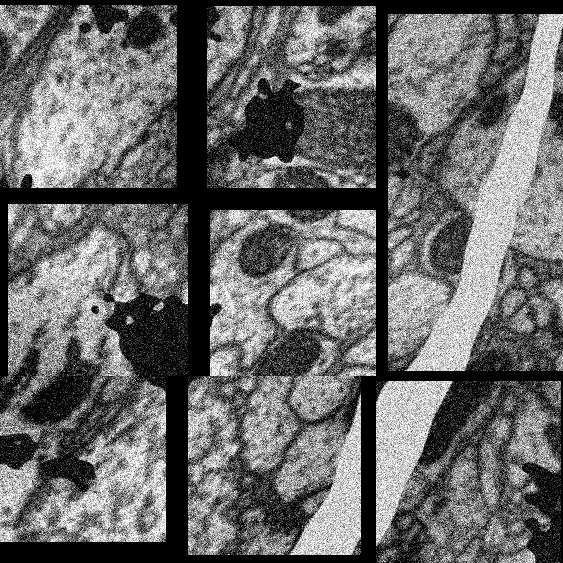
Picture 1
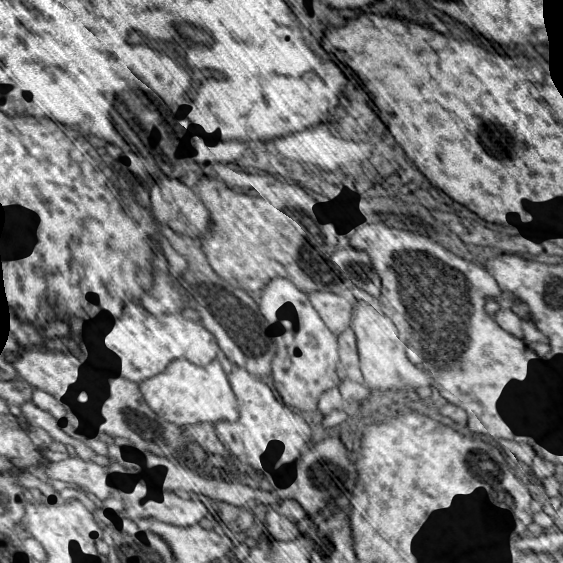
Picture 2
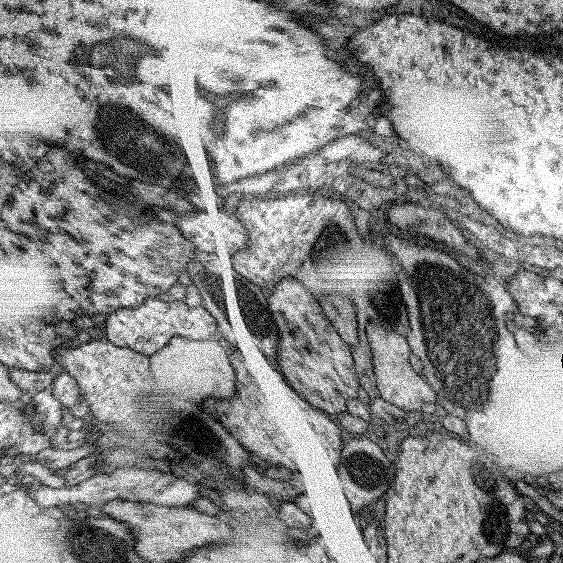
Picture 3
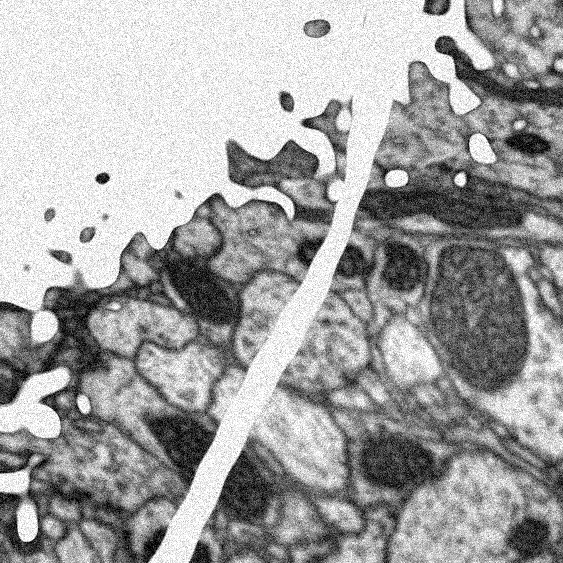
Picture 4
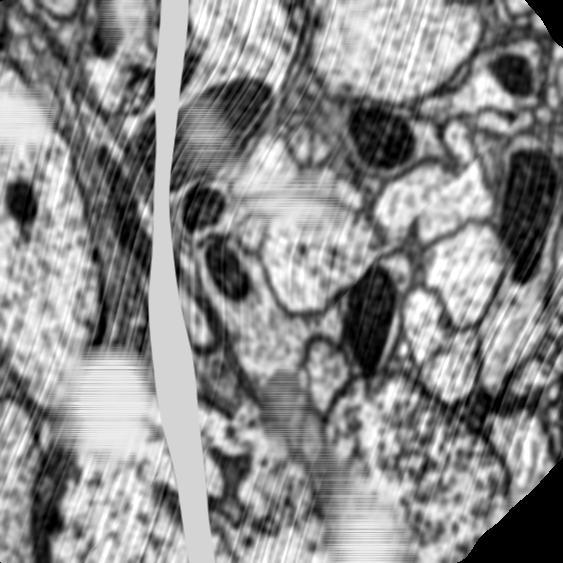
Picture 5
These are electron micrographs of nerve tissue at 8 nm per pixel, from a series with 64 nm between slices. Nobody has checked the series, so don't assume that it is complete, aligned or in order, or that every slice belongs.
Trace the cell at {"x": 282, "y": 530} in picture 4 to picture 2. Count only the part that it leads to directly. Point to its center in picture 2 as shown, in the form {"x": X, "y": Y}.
{"x": 280, "y": 528}

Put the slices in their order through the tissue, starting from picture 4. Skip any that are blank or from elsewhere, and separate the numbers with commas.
4, 5, 1, 3, 2

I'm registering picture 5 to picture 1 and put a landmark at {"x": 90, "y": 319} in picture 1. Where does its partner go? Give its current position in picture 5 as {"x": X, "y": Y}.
{"x": 150, "y": 444}

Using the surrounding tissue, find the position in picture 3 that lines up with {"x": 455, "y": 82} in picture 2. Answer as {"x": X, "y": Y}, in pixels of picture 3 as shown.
{"x": 467, "y": 76}

